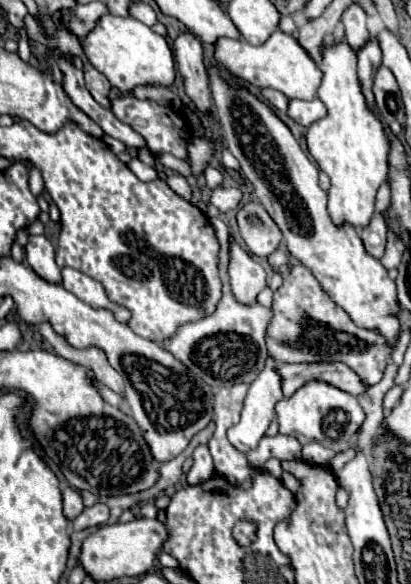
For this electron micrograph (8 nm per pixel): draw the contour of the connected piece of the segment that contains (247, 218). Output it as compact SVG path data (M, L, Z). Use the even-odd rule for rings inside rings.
M247 202L237 212L237 224L241 238L245 240L249 252L259 258L267 258L279 248L283 236L271 216L259 202Z

